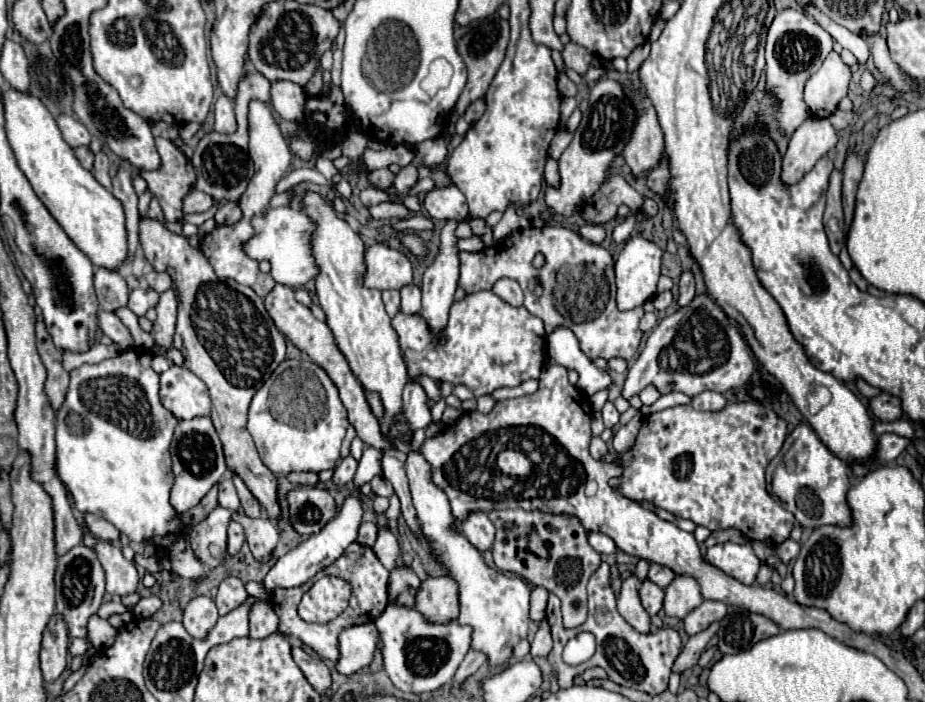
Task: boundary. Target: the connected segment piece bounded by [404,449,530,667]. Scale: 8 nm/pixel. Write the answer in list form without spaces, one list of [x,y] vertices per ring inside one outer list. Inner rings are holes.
[[[418,449],[408,453],[404,471],[410,481],[410,495],[422,529],[422,537],[428,541],[432,549],[432,557],[446,569],[446,573],[458,585],[458,597],[460,597],[458,623],[472,627],[470,649],[484,653],[488,657],[488,663],[494,667],[508,665],[514,645],[526,639],[528,635],[530,585],[516,575],[504,575],[488,567],[482,553],[464,537],[464,533],[460,533],[458,527],[454,527],[450,501],[444,489],[440,489],[432,481],[432,465],[424,461],[424,455]]]

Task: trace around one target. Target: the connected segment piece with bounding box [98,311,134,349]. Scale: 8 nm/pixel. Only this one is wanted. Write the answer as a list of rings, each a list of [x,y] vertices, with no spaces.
[[[98,311],[98,321],[100,321],[100,329],[104,335],[108,335],[114,343],[118,343],[122,349],[130,349],[134,345],[130,331],[124,327],[124,323],[114,315],[114,313],[106,313],[106,311]]]

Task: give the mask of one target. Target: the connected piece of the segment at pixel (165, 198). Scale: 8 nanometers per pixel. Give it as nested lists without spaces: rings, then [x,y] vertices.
[[[158,137],[156,149],[162,157],[162,167],[158,171],[140,169],[140,175],[146,179],[152,195],[158,197],[164,219],[168,223],[184,223],[182,201],[194,187],[194,167],[188,157],[168,139]]]

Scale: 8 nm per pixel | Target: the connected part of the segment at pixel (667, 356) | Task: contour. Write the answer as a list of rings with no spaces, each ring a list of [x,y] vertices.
[[[702,293],[696,295],[686,307],[664,317],[652,329],[646,347],[628,371],[622,397],[630,399],[646,385],[654,385],[660,393],[680,391],[688,397],[694,397],[706,389],[726,393],[728,389],[742,387],[750,379],[752,371],[754,361],[750,357],[750,347],[738,331],[736,321],[730,321],[714,299]]]

